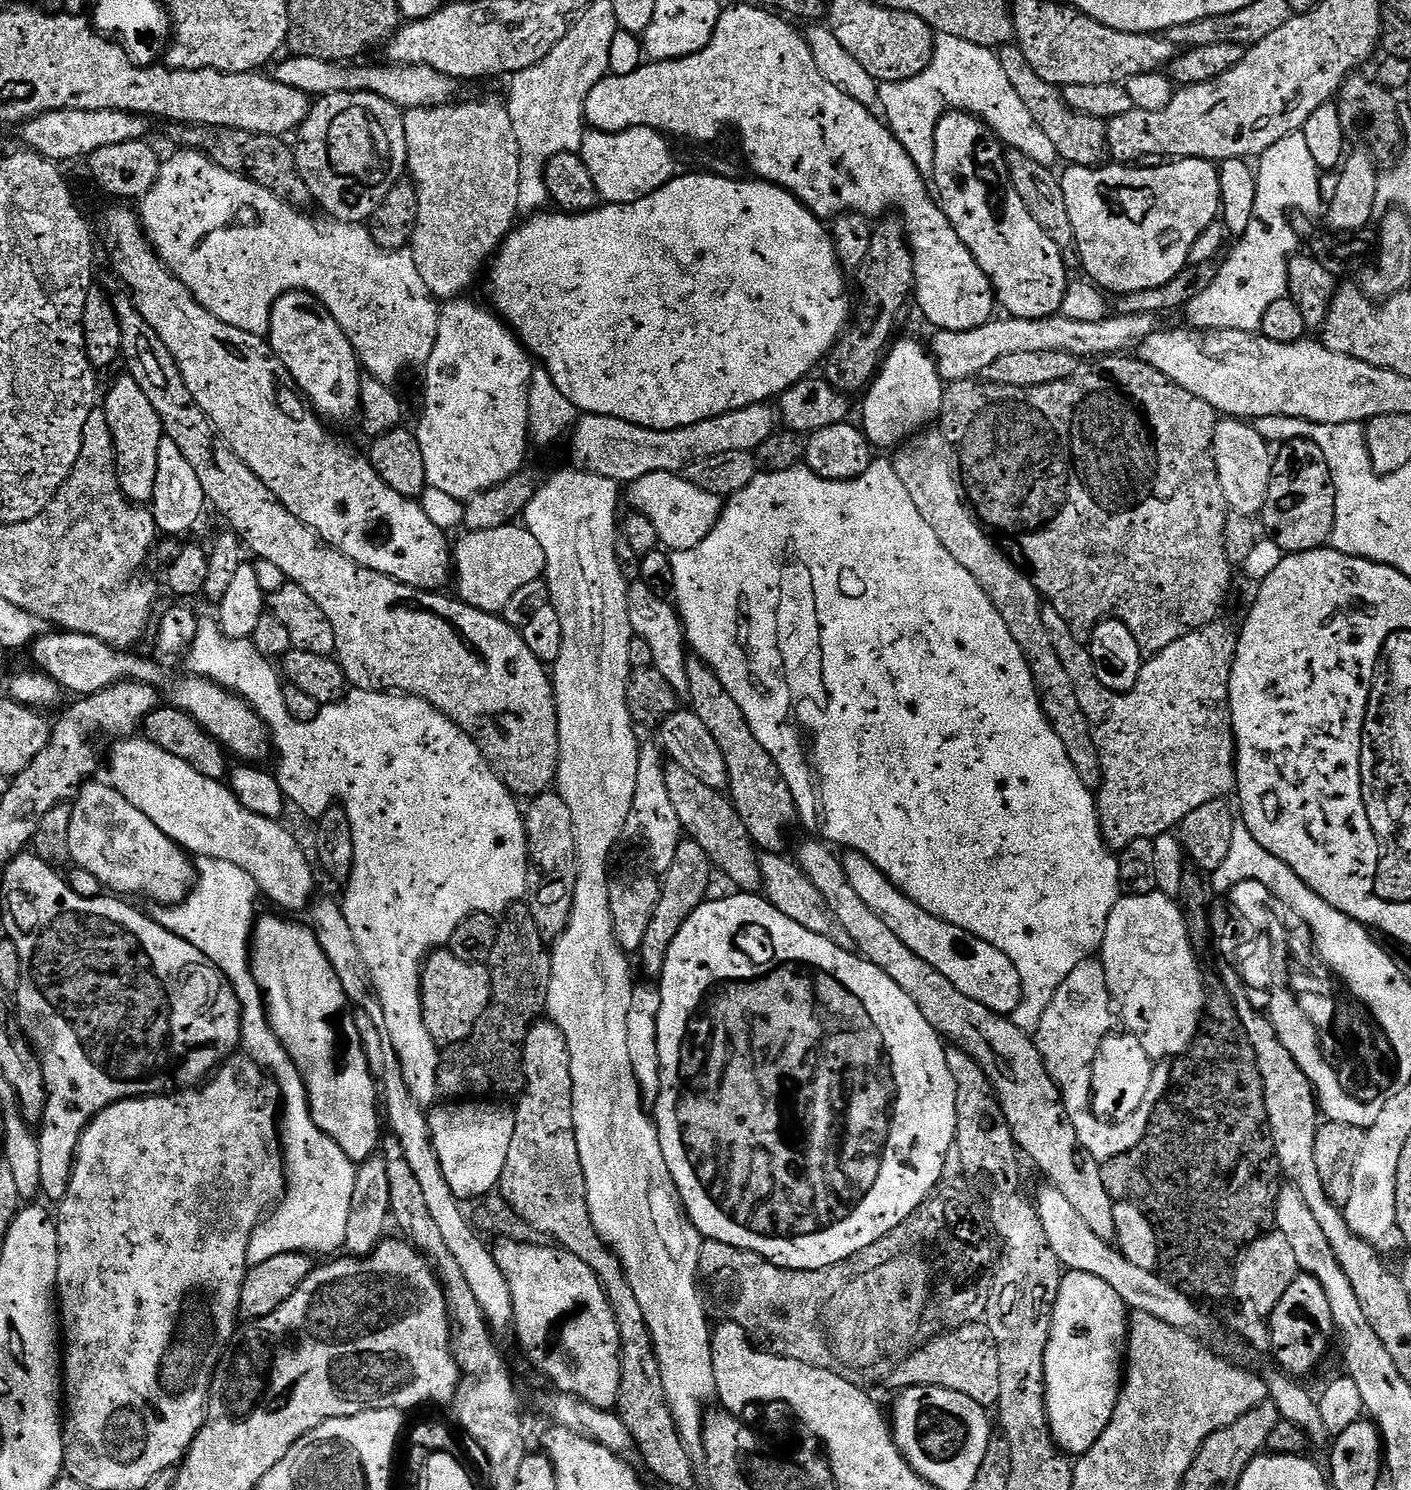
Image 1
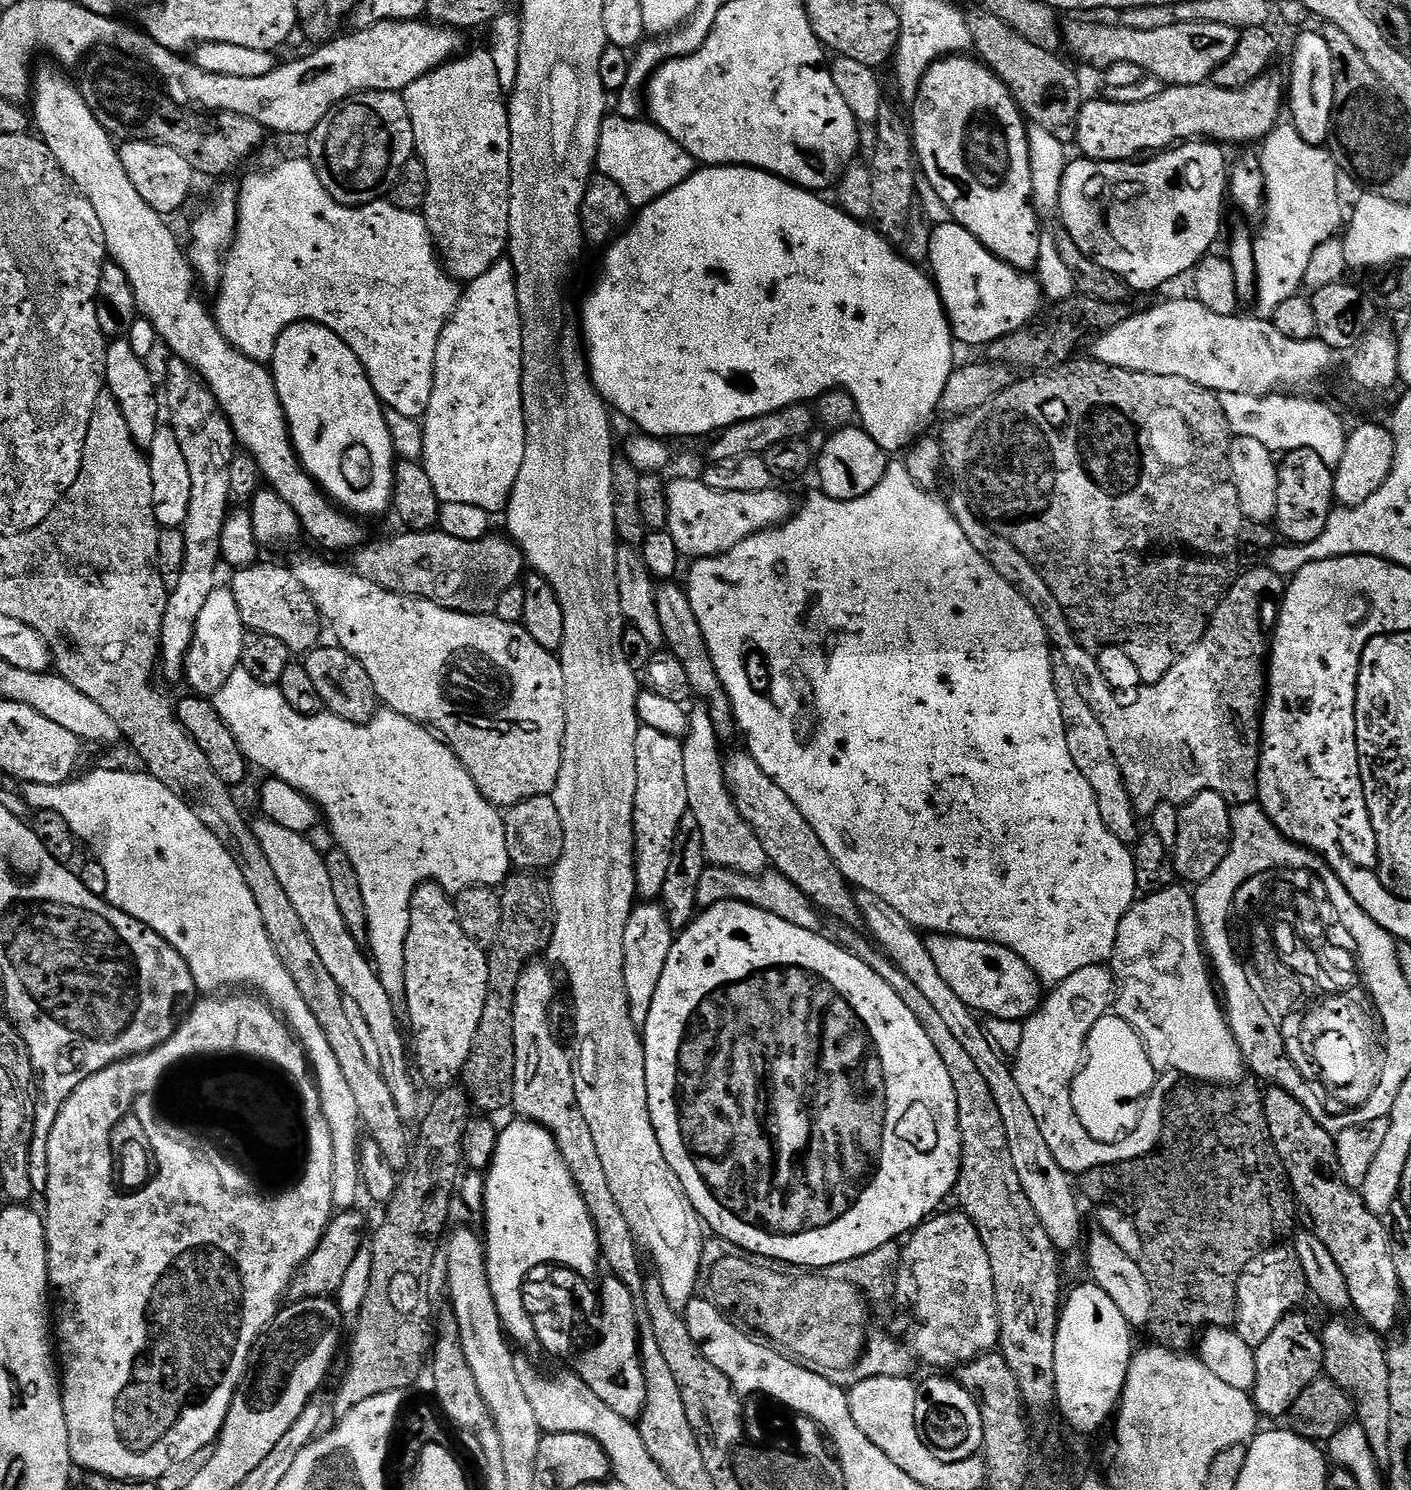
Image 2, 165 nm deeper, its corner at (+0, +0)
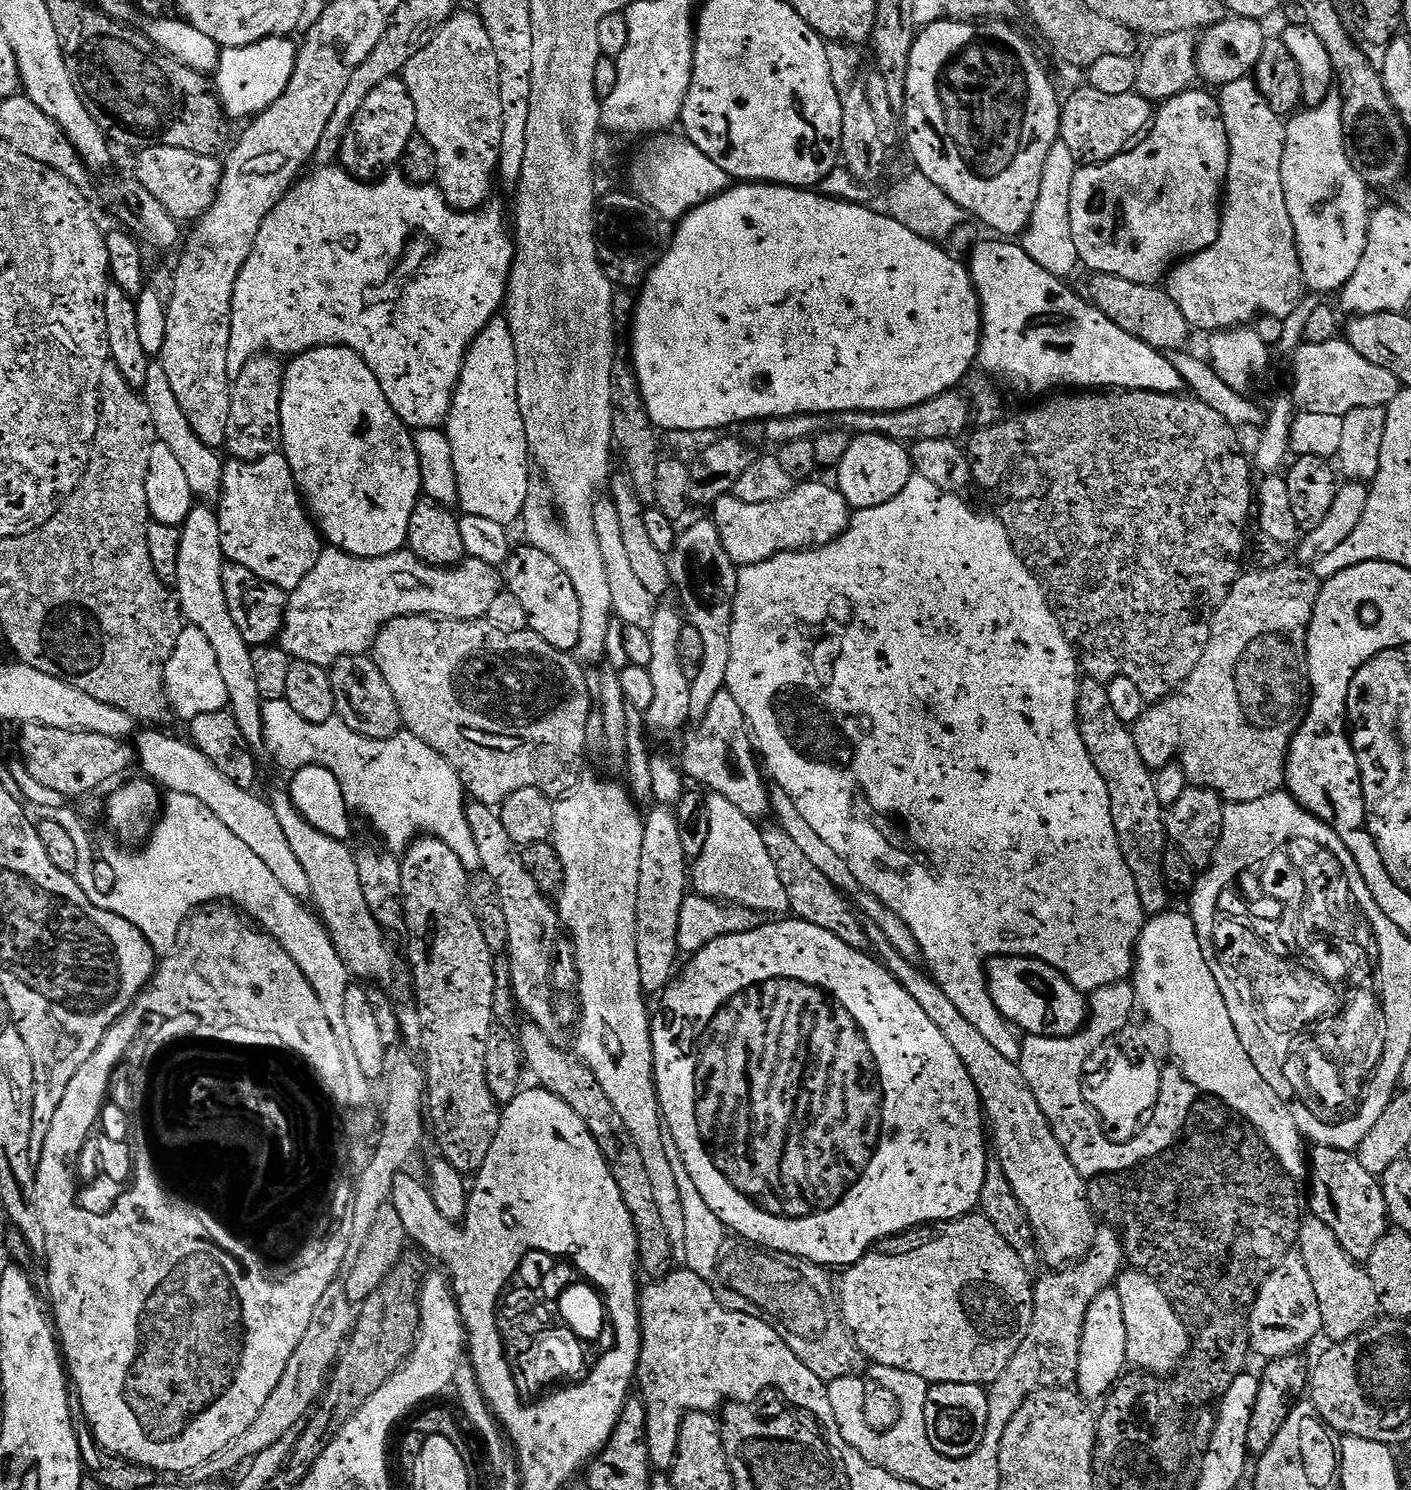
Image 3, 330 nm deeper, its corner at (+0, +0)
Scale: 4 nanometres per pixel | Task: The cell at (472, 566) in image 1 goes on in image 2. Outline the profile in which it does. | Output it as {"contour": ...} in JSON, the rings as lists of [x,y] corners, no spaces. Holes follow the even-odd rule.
{"contour":[[[408,530],[403,534],[382,541],[377,548],[361,547],[355,553],[354,571],[391,592],[417,596],[452,612],[468,612],[472,616],[495,613],[502,594],[517,587],[526,572],[523,552],[503,535],[489,534],[481,540],[462,542],[462,538],[450,538],[450,534],[439,530]]]}

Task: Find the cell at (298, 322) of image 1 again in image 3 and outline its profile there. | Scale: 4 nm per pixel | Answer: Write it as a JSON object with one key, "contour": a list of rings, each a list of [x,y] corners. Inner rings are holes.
{"contour":[[[343,346],[312,348],[309,352],[299,353],[285,367],[284,389],[281,392],[281,445],[284,457],[290,462],[290,470],[296,479],[296,487],[306,497],[307,507],[310,509],[311,515],[318,521],[318,528],[323,539],[331,547],[340,548],[351,556],[378,558],[399,552],[407,545],[410,514],[414,514],[416,501],[422,495],[416,441],[408,425],[402,418],[398,418],[398,414],[390,406],[386,394],[382,394],[382,386],[378,386],[378,378],[374,378],[374,370],[370,370],[370,366],[366,366],[366,362],[358,353]]]}

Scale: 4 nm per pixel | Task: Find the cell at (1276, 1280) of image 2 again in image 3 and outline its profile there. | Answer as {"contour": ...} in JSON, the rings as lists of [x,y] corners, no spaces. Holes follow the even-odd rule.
{"contour":[[[1289,1254],[1280,1261],[1279,1264],[1273,1267],[1272,1271],[1269,1272],[1268,1277],[1264,1280],[1263,1284],[1260,1286],[1260,1293],[1257,1294],[1256,1300],[1252,1303],[1252,1310],[1248,1313],[1248,1339],[1250,1341],[1250,1348],[1253,1353],[1256,1352],[1260,1356],[1264,1356],[1265,1361],[1278,1360],[1281,1356],[1289,1356],[1291,1354],[1299,1353],[1301,1350],[1299,1348],[1304,1348],[1312,1339],[1317,1335],[1321,1335],[1322,1329],[1322,1312],[1318,1310],[1318,1294],[1314,1294],[1314,1282],[1310,1282],[1310,1274],[1306,1270],[1306,1266],[1300,1260],[1299,1255]]]}

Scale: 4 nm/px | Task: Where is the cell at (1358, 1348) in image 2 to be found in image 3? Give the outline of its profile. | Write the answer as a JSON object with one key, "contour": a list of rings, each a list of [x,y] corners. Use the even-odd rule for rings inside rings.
{"contour":[[[1308,1214],[1300,1221],[1298,1255],[1310,1274],[1310,1282],[1314,1282],[1318,1310],[1322,1312],[1321,1329],[1325,1337],[1329,1336],[1329,1341],[1350,1338],[1373,1323],[1380,1307],[1380,1297],[1374,1294],[1374,1282],[1370,1282],[1367,1267],[1352,1260],[1350,1254],[1342,1250],[1334,1232],[1317,1216]]]}

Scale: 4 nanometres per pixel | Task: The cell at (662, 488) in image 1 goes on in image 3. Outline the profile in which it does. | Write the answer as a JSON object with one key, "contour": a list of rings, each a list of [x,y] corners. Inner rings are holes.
{"contour":[[[800,482],[790,494],[774,502],[742,502],[734,495],[720,497],[711,505],[710,519],[726,546],[726,554],[738,566],[757,564],[780,552],[799,552],[837,540],[848,529],[850,509],[840,489],[817,482]]]}

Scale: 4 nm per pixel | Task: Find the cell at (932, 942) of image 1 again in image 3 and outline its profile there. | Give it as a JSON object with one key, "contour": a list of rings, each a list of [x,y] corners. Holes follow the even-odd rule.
{"contour":[[[993,956],[986,964],[988,993],[1009,1024],[1029,1036],[1075,1036],[1084,1027],[1090,1011],[1085,993],[1080,992],[1056,968],[1030,956]]]}

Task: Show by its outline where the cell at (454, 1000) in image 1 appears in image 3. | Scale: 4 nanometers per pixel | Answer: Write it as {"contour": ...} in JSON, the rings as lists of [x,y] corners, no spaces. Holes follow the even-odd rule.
{"contour":[[[427,834],[421,835],[413,840],[408,846],[408,851],[403,853],[400,869],[402,870],[402,894],[404,895],[404,921],[408,927],[406,933],[408,960],[412,963],[412,980],[416,983],[414,1003],[422,1018],[422,1042],[424,1043],[422,1055],[428,1059],[428,1068],[426,1064],[426,1112],[428,1116],[432,1115],[430,1128],[436,1131],[436,1140],[440,1143],[439,1155],[442,1159],[450,1162],[450,1166],[454,1166],[454,1170],[465,1174],[475,1174],[486,1162],[486,1158],[490,1154],[490,1146],[494,1146],[494,1138],[500,1129],[501,1113],[498,1111],[497,1102],[491,1096],[486,1078],[486,1042],[490,1038],[490,1030],[494,1026],[492,1015],[494,990],[496,989],[494,953],[489,948],[486,938],[482,938],[482,926],[478,926],[478,918],[474,918],[474,910],[470,906],[470,898],[468,897],[469,869],[464,868],[462,862],[458,862],[458,854],[454,854],[454,850],[450,850],[450,846],[446,846],[446,842]]]}

